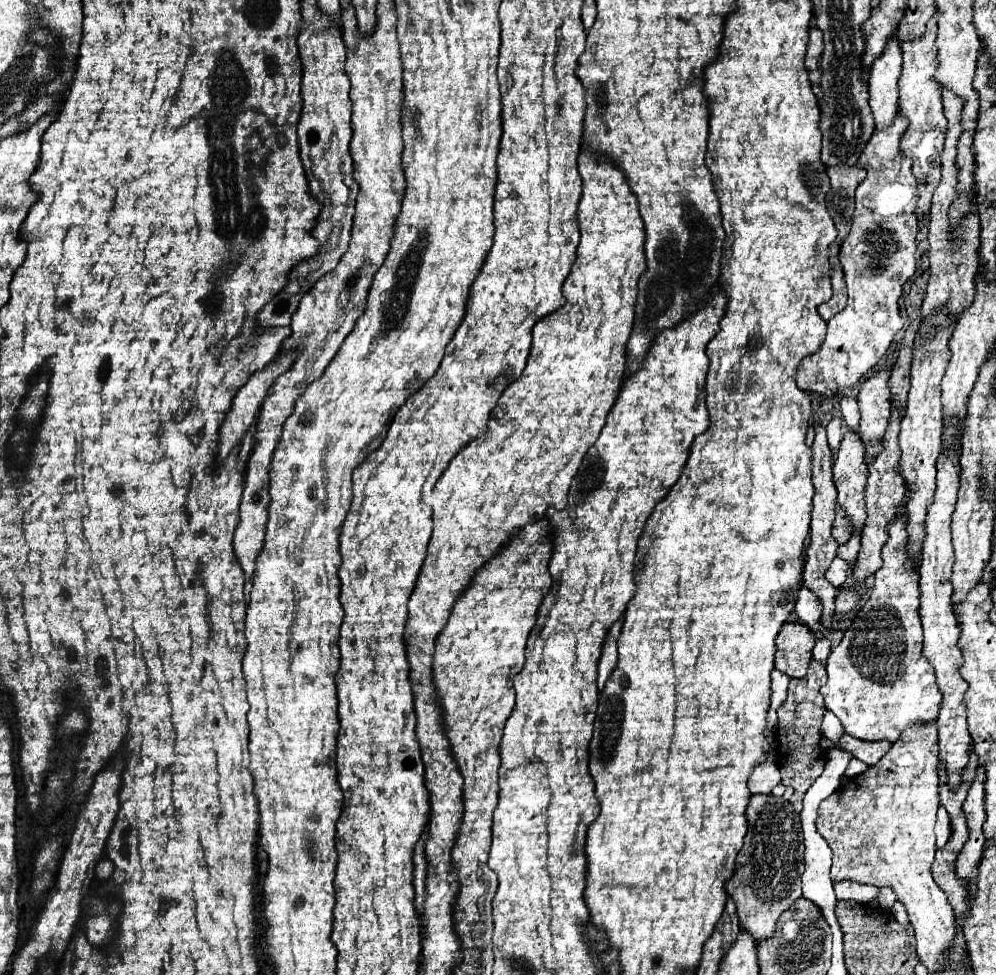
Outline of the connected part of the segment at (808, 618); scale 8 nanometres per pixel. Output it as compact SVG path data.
M800 587L800 591L798 591L794 613L800 619L800 623L804 623L810 631L814 631L816 637L822 637L822 631L820 631L820 627L822 627L820 625L822 605L820 605L818 597L812 591L808 591L806 587Z

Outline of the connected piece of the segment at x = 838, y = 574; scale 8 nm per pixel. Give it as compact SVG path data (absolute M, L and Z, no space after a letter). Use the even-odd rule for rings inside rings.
M840 557L834 559L834 563L830 565L830 569L828 569L828 573L826 573L826 575L832 575L832 577L828 577L828 579L834 583L834 587L842 587L842 585L844 585L848 567L850 567L850 565L848 565L844 559L840 559Z

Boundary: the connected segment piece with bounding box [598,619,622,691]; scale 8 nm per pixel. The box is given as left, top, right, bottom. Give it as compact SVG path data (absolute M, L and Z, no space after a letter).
M618 619L608 635L606 635L606 641L604 641L604 647L602 647L602 657L600 657L600 663L598 663L598 689L602 691L604 683L608 681L608 677L612 675L616 663L618 663L618 653L616 653L616 641L618 641L618 635L620 635L620 629L622 629L622 619Z

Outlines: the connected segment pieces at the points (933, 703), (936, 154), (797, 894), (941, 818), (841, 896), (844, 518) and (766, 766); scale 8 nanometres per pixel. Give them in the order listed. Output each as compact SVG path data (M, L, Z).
M900 507L898 517L896 517L894 523L890 523L890 527L888 527L888 535L890 535L890 537L888 537L886 545L882 547L882 561L884 561L884 565L882 565L880 571L874 573L874 579L876 579L876 581L874 581L874 587L872 587L872 595L870 595L870 599L866 601L866 605L858 611L858 615L854 617L850 629L844 633L844 639L838 643L838 647L832 649L832 653L830 653L830 657L828 657L828 667L826 667L826 671L828 671L828 681L826 681L824 687L820 689L820 693L822 693L822 697L824 697L826 709L830 709L830 711L840 719L844 731L846 731L848 735L852 735L852 737L856 737L856 739L864 739L864 741L880 741L880 739L886 739L886 741L894 743L894 741L900 739L900 735L902 735L902 731L904 731L906 727L910 727L910 725L914 725L914 723L930 723L930 721L934 721L934 719L938 717L940 703L942 703L942 693L940 693L940 689L938 689L938 685L936 685L934 667L930 667L930 663L928 663L926 657L922 655L922 621L920 621L920 613L918 613L918 607L920 607L918 573L914 571L914 565L910 565L910 559L908 559L908 555L906 555L906 551L904 551L908 539L906 539L906 529L904 529L904 517L902 517L902 515L904 515L904 507Z
M936 15L934 19L930 19L926 33L920 39L914 41L906 41L902 43L902 55L904 55L904 63L902 63L902 75L898 79L898 87L900 87L900 113L902 117L908 119L908 127L906 133L900 139L900 149L906 157L910 157L914 161L912 165L912 173L918 179L918 207L914 211L918 221L924 221L926 217L926 209L930 209L932 205L932 193L940 183L940 153L944 147L944 137L946 137L946 117L942 111L942 91L936 87L936 83L932 81L934 69L938 65L936 59L936 47L934 47L934 39L936 39Z
M752 795L748 803L748 833L744 837L744 847L738 853L736 859L736 871L734 877L726 883L726 893L736 903L740 927L748 931L756 943L768 939L774 935L774 927L778 917L796 901L802 897L800 889L800 875L804 871L804 843L802 843L802 827L798 813L794 811L792 803L784 799L776 799L772 795Z
M940 805L938 809L938 821L936 821L936 847L944 847L948 843L948 835L950 835L952 827L950 827L950 815L946 813L946 809Z
M842 881L834 883L834 891L838 901L856 901L856 903L868 903L878 895L878 887L854 883L854 881Z
M836 505L836 521L834 521L834 539L838 541L838 543L846 543L848 539L850 539L850 535L852 535L852 523L850 523L850 519L848 519L848 515L844 513L844 509L840 507L840 505Z
M772 753L766 763L758 765L752 771L748 779L748 787L750 787L750 793L770 793L778 783L780 783L780 771L778 771L776 757Z

